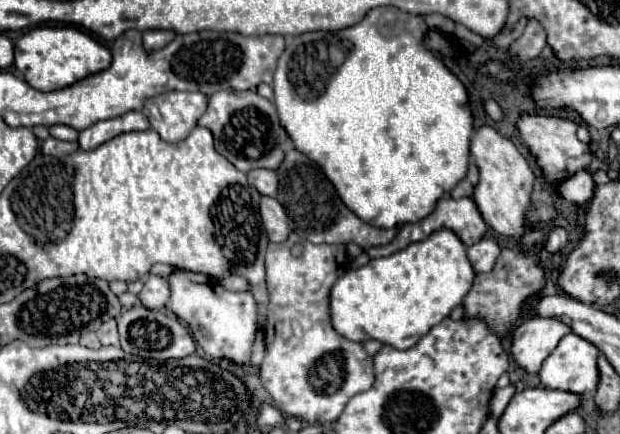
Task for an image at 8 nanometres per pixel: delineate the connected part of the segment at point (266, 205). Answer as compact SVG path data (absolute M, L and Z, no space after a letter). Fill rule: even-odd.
M263 196L261 204L259 204L259 214L261 214L261 222L265 226L269 240L285 242L287 234L289 234L289 226L287 226L287 214L285 214L283 206L275 198Z

